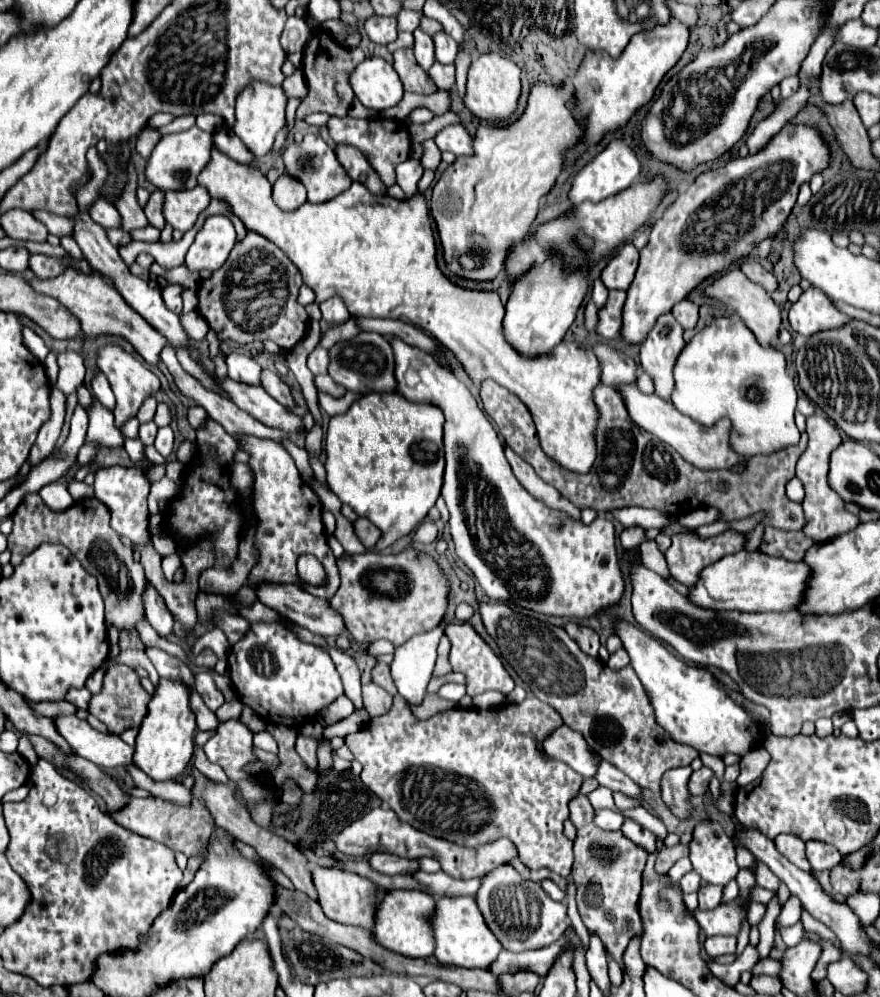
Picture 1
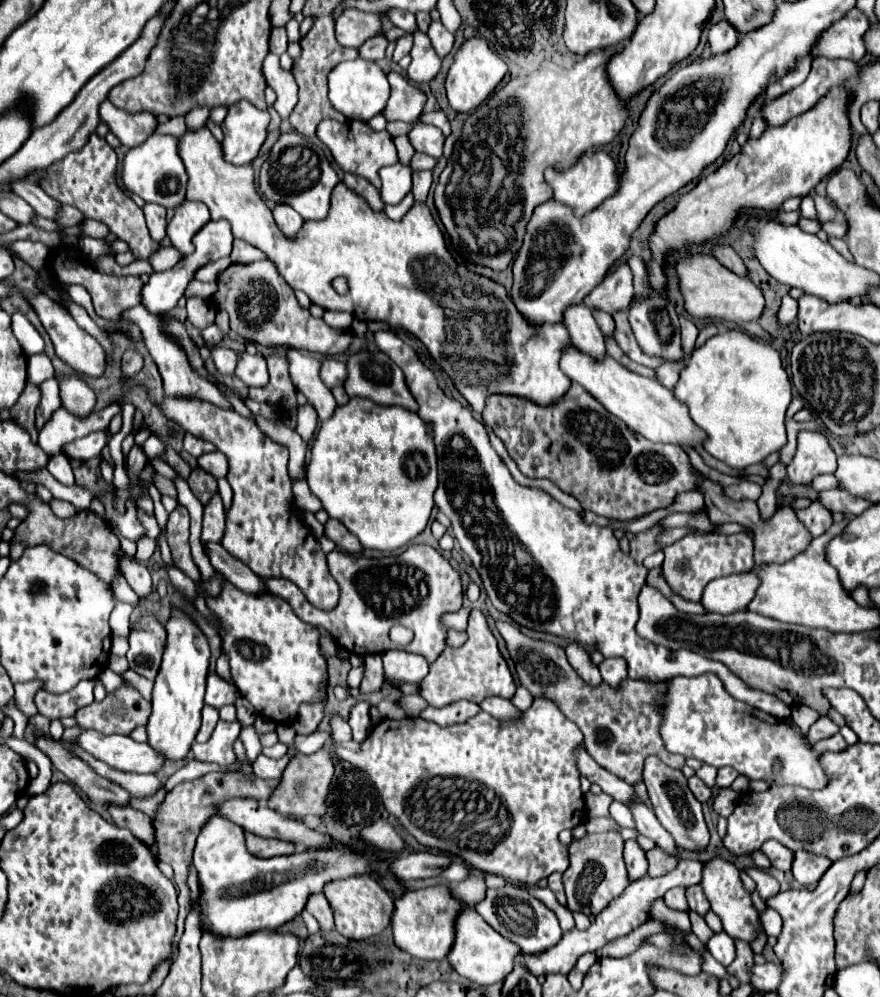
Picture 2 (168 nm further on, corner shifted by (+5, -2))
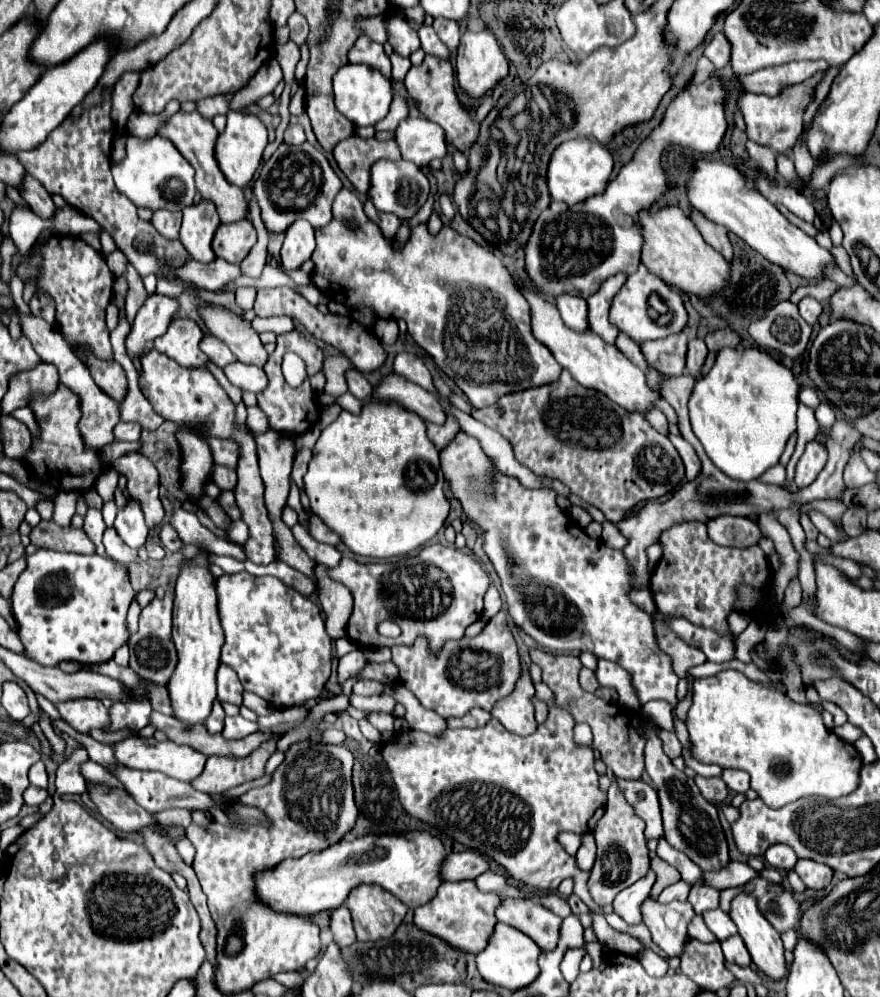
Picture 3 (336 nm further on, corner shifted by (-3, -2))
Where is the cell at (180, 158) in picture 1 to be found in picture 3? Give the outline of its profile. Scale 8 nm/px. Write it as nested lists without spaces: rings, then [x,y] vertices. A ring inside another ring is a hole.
[[[134,135],[126,137],[126,157],[120,163],[112,165],[112,175],[116,189],[126,195],[136,207],[146,207],[150,211],[168,209],[182,211],[192,205],[196,187],[192,165],[180,155],[172,141],[154,135],[150,139],[138,139]]]

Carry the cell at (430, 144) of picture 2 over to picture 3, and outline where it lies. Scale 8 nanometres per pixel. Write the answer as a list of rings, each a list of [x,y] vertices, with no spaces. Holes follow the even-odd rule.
[[[402,119],[394,129],[394,141],[398,141],[402,159],[420,167],[426,167],[432,159],[442,159],[446,155],[444,131],[428,119]]]

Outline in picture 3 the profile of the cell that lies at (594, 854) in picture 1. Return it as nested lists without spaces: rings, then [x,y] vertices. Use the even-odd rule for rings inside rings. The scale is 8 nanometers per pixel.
[[[616,777],[612,779],[612,785],[608,789],[606,813],[594,827],[592,835],[598,845],[598,857],[592,867],[588,887],[598,905],[608,905],[624,887],[628,887],[628,883],[636,883],[650,869],[650,857],[648,857],[648,847],[644,839],[644,821],[636,817],[634,809],[624,799],[622,791],[618,789]]]

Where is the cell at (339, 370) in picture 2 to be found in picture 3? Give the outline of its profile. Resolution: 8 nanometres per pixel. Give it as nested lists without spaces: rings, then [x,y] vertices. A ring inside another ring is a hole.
[[[356,369],[348,371],[348,373],[346,373],[346,381],[348,381],[348,391],[350,391],[356,399],[364,401],[366,397],[372,395],[372,385],[366,381],[366,377],[364,377],[360,371],[356,371]]]

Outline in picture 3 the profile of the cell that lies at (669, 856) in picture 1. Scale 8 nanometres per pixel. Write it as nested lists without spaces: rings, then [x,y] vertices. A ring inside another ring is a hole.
[[[658,857],[652,859],[652,871],[656,871],[656,883],[652,887],[652,897],[658,897],[668,885],[680,881],[680,873],[672,865],[660,861]]]

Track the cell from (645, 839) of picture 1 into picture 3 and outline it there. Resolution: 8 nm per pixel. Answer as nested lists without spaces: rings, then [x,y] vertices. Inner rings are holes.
[[[650,871],[644,879],[636,881],[632,887],[620,891],[620,895],[614,899],[614,911],[628,923],[628,925],[638,925],[642,921],[640,915],[640,905],[644,903],[644,899],[650,897],[650,889],[654,885],[656,877]]]

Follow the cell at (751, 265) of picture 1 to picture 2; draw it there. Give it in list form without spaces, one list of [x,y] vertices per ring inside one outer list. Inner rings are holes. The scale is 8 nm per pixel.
[[[718,245],[718,247],[714,247],[714,257],[716,257],[724,267],[728,267],[730,271],[734,271],[736,275],[748,279],[748,267],[744,265],[744,261],[736,255],[736,251],[734,251],[732,247],[728,247],[728,245]]]

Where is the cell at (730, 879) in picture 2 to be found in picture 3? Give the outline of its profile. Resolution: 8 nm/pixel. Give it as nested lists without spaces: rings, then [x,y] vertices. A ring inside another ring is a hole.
[[[738,895],[734,901],[732,901],[732,911],[730,911],[730,917],[732,921],[736,923],[738,927],[738,933],[740,937],[744,939],[750,955],[752,955],[752,961],[754,965],[762,971],[762,975],[766,975],[768,979],[772,981],[782,981],[788,977],[788,963],[784,959],[784,945],[782,945],[782,939],[780,939],[780,933],[764,919],[764,915],[760,915],[758,907],[756,907],[756,901],[750,899],[750,895]]]

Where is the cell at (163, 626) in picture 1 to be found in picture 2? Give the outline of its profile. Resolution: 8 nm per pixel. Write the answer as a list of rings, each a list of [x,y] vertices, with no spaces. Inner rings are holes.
[[[124,559],[120,567],[122,567],[122,571],[124,571],[124,577],[126,577],[128,585],[134,589],[134,593],[136,593],[140,599],[148,597],[150,591],[152,591],[152,579],[150,579],[148,569],[146,569],[142,563],[138,563],[138,561],[128,561],[128,559]]]

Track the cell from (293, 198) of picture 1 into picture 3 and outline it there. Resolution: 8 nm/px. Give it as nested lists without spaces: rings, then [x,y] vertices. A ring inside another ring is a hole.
[[[298,219],[288,227],[282,245],[282,267],[286,271],[298,271],[302,263],[310,259],[314,251],[314,229],[304,219]]]

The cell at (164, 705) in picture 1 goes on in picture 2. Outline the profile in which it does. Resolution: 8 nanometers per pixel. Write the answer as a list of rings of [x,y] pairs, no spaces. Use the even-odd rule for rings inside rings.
[[[172,611],[166,625],[168,643],[162,659],[162,667],[154,681],[152,691],[152,715],[146,725],[148,745],[162,753],[166,759],[184,759],[194,743],[196,731],[200,729],[200,711],[204,705],[204,687],[210,663],[210,647],[202,631],[182,613]]]

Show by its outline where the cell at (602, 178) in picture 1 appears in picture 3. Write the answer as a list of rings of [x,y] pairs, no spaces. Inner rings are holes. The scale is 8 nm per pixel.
[[[572,139],[558,145],[550,157],[548,163],[548,189],[552,201],[562,201],[566,205],[574,205],[578,201],[584,201],[592,195],[600,195],[610,179],[612,173],[612,153],[606,145],[594,141],[594,139]]]

